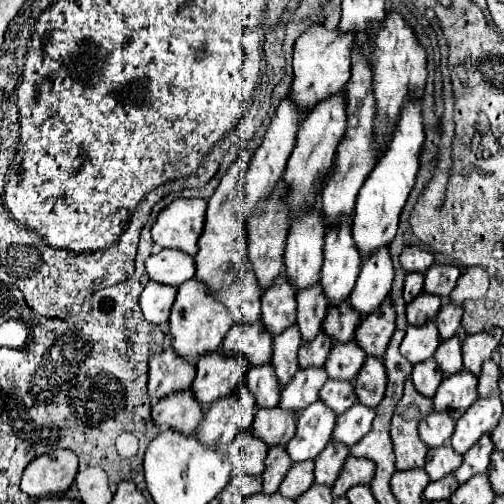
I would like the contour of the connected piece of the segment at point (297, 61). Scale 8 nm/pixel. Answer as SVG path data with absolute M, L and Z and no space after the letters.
M311 26L307 32L303 32L293 50L293 86L289 92L289 100L301 110L303 118L307 112L311 112L321 100L327 100L329 96L341 92L341 88L347 84L351 76L351 46L353 36L339 34L337 30L327 30L323 26Z

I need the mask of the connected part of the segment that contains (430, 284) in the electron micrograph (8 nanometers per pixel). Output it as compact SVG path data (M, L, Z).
M433 264L425 272L423 292L437 294L437 296L449 296L449 292L453 290L459 274L461 272L459 272L457 266L451 266L451 264Z

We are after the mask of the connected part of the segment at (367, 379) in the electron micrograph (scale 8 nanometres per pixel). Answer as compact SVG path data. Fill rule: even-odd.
M365 360L361 372L355 378L355 394L359 404L367 408L377 408L379 402L383 400L385 386L387 386L387 376L385 376L385 366L381 360Z

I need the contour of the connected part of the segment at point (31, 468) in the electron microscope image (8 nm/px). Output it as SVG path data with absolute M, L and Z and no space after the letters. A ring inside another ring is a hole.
M55 450L53 454L43 454L41 458L35 458L23 472L21 478L21 490L33 498L45 498L63 494L69 490L77 476L77 456L71 450Z

